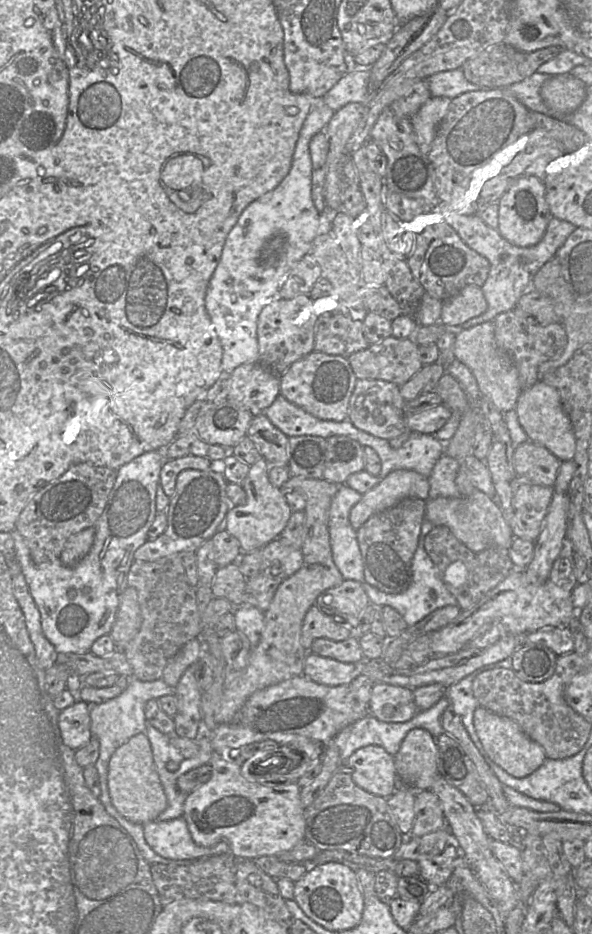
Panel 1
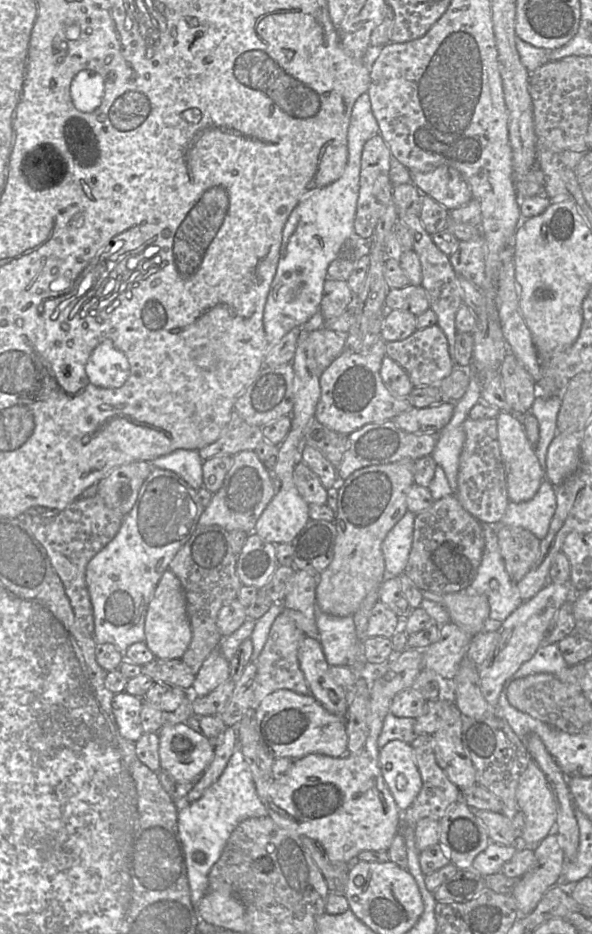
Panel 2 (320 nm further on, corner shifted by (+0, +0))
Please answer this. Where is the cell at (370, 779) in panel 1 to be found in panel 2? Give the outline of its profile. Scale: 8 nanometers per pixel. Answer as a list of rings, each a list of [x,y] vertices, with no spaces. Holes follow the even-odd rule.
[[[401,740],[389,741],[380,748],[379,766],[397,806],[404,811],[422,788],[422,778],[411,744]]]

